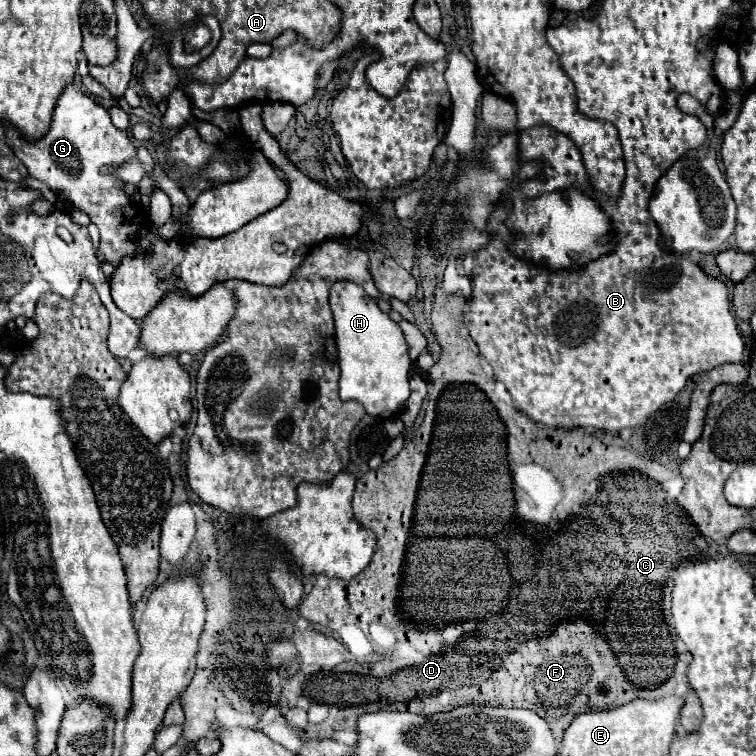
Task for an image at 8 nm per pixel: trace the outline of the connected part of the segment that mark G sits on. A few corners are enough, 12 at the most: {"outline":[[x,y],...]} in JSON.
{"outline":[[66,87],[36,143],[6,127],[28,173],[100,229],[100,259],[138,255],[124,235],[126,131]]}

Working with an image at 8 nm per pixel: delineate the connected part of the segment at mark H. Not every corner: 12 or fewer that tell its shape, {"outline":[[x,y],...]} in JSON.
{"outline":[[332,285],[340,399],[400,415],[412,359],[398,323]]}

